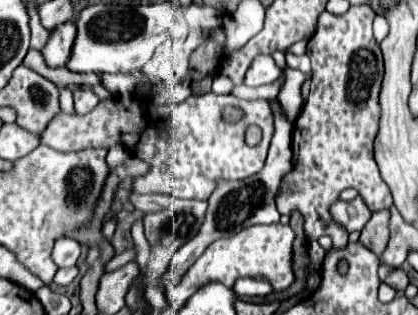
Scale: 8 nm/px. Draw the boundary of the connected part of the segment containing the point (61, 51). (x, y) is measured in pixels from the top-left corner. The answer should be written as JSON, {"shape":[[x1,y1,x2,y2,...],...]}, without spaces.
{"shape":[[73,20,63,22,55,30,51,30,49,40,47,40,45,48,41,50,45,62,53,68,65,66,65,62,69,60,69,54,71,54,73,40,75,40,75,22]]}

